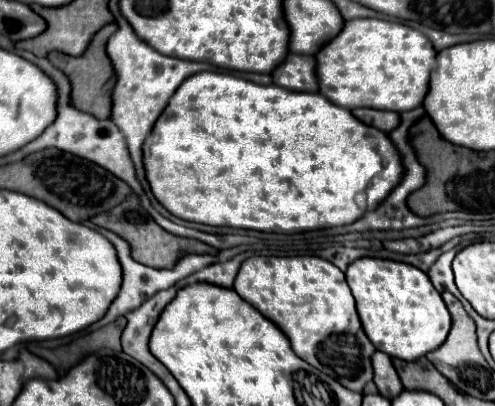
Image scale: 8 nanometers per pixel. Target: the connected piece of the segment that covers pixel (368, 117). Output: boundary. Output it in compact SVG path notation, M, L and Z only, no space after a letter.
M356 108L356 110L352 110L352 114L358 120L362 120L364 124L380 128L386 134L392 132L392 128L396 128L398 122L400 122L400 116L396 112L384 112L384 110L372 110L372 108Z

